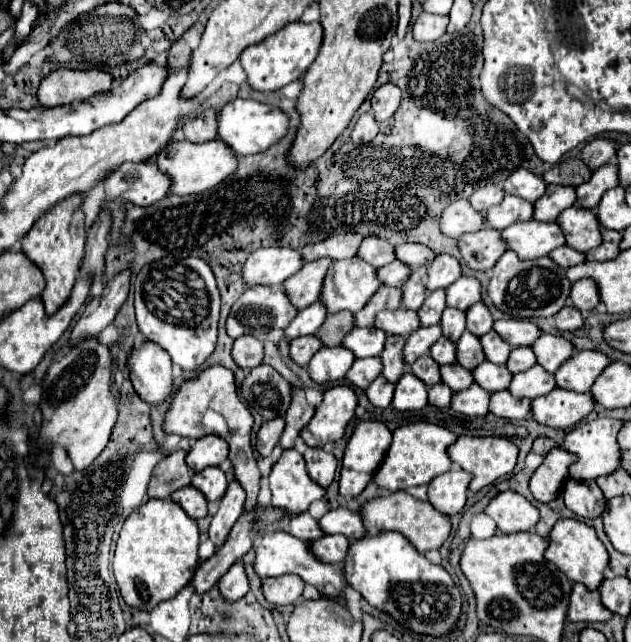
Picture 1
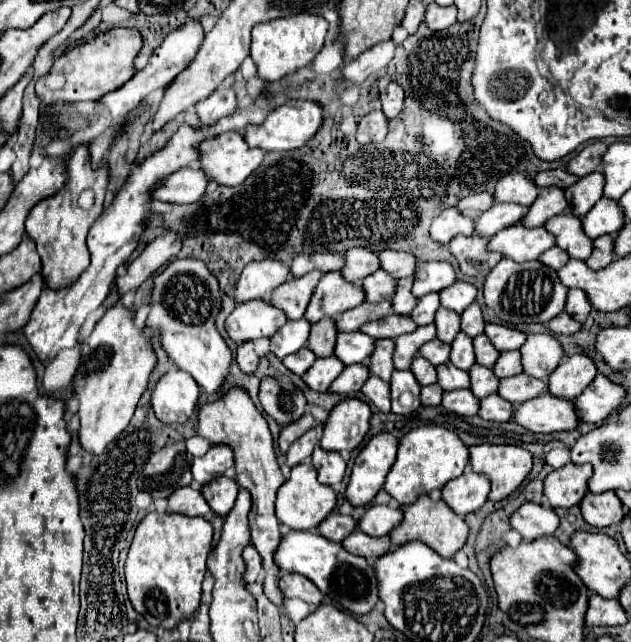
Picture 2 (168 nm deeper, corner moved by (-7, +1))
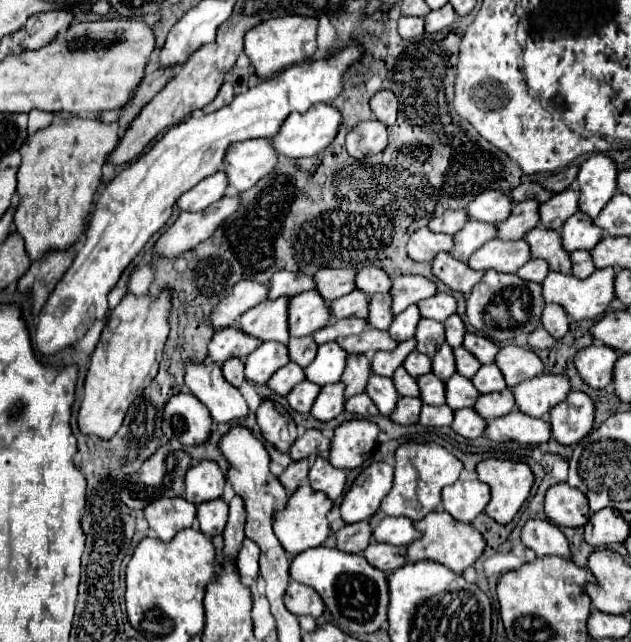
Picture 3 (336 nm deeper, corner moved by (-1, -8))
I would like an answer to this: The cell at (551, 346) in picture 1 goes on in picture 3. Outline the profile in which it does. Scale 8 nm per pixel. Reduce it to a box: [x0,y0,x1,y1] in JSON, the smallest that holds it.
[495,345,545,387]

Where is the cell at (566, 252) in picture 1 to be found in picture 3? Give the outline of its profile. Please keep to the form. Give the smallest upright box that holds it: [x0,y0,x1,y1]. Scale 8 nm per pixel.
[517,259,549,283]

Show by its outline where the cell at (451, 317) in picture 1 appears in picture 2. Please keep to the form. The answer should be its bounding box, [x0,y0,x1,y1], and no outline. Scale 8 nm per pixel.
[435,308,459,344]

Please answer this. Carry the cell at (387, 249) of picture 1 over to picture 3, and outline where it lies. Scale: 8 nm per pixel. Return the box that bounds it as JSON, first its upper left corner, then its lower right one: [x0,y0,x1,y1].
[313,269,355,301]

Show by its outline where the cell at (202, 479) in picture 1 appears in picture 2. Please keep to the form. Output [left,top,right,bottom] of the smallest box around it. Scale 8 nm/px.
[201,478,237,518]

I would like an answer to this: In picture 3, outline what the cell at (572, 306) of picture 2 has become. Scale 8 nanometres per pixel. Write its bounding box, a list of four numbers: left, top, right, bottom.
[543,303,569,339]

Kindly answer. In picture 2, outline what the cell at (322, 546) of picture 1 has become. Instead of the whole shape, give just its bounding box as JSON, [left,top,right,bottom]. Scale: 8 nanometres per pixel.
[341,530,393,560]

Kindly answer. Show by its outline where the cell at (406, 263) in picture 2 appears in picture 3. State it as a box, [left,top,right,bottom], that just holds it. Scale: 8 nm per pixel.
[355,267,391,295]

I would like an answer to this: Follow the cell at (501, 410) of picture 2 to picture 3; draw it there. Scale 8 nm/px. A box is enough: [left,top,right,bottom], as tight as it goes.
[451,409,487,439]

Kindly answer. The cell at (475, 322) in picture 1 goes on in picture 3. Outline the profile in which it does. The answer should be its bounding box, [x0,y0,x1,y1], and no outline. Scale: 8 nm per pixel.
[445,313,465,349]

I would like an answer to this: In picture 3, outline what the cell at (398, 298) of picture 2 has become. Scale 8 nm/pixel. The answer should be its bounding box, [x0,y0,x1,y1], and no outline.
[369,295,393,329]

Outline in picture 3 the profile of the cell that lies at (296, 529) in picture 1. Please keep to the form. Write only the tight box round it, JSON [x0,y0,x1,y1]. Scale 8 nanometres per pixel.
[335,521,371,553]

